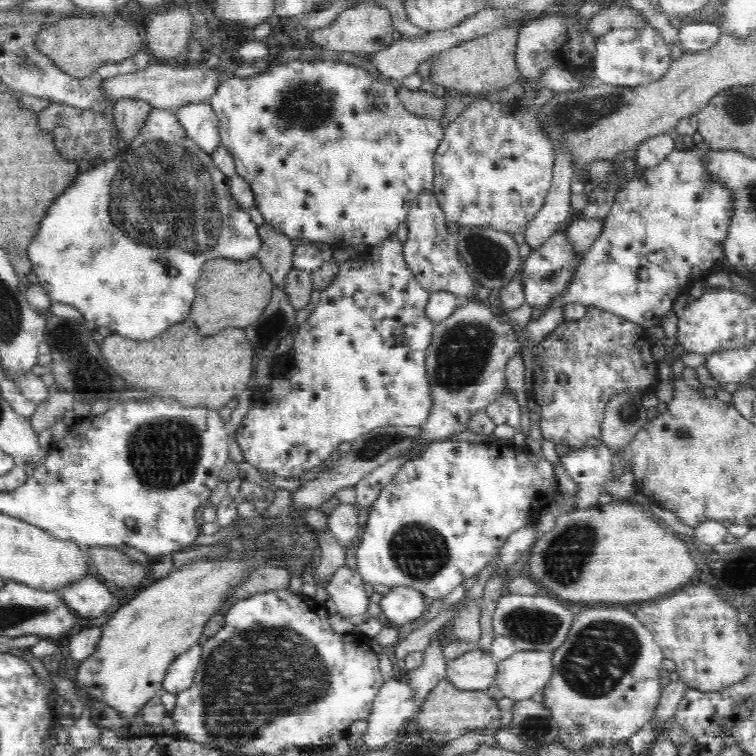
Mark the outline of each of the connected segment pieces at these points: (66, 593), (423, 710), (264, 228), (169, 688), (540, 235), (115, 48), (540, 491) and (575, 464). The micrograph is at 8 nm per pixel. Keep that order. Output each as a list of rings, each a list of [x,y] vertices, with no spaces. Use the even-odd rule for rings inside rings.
[[[92,576],[68,584],[60,593],[64,602],[84,619],[99,617],[114,604],[112,592]]]
[[[447,678],[441,680],[431,691],[415,715],[417,734],[435,746],[450,743],[470,731],[494,735],[500,729],[498,701],[486,695],[485,691],[464,691],[456,688]]]
[[[266,223],[259,227],[259,236],[262,237],[262,247],[256,258],[271,275],[273,286],[281,288],[285,286],[287,272],[293,267],[293,254],[298,242],[276,232]]]
[[[197,643],[186,652],[180,653],[166,671],[163,690],[169,693],[180,693],[184,689],[190,688],[194,676],[196,676],[202,652],[202,647]]]
[[[560,150],[553,162],[553,179],[544,204],[536,217],[525,226],[525,242],[532,250],[540,248],[558,230],[562,222],[573,218],[574,213],[570,206],[573,179],[571,158],[565,150]]]
[[[117,16],[69,17],[55,25],[39,28],[33,42],[40,54],[52,59],[62,72],[73,78],[87,78],[95,76],[102,64],[126,60],[142,49],[143,28],[144,24]]]
[[[455,438],[436,441],[420,457],[416,457],[400,467],[393,480],[381,490],[380,497],[372,504],[362,538],[358,548],[356,548],[355,559],[357,560],[358,572],[365,582],[370,582],[370,584],[378,586],[381,590],[404,586],[413,588],[426,598],[446,597],[446,594],[451,594],[456,587],[462,585],[463,580],[477,576],[484,569],[484,566],[494,558],[494,554],[498,554],[498,550],[503,548],[508,536],[512,532],[518,531],[519,528],[524,528],[536,522],[540,512],[544,510],[544,506],[556,500],[559,494],[558,480],[554,469],[544,456],[541,458],[534,454],[518,454],[518,452],[510,450],[508,446],[494,446],[492,442],[490,446],[486,446],[486,444],[460,442]]]
[[[602,439],[596,446],[588,444],[578,448],[578,452],[570,451],[560,458],[560,465],[580,489],[578,498],[582,503],[577,508],[597,506],[600,495],[605,493],[605,487],[616,480],[612,473],[612,458],[611,448]]]

